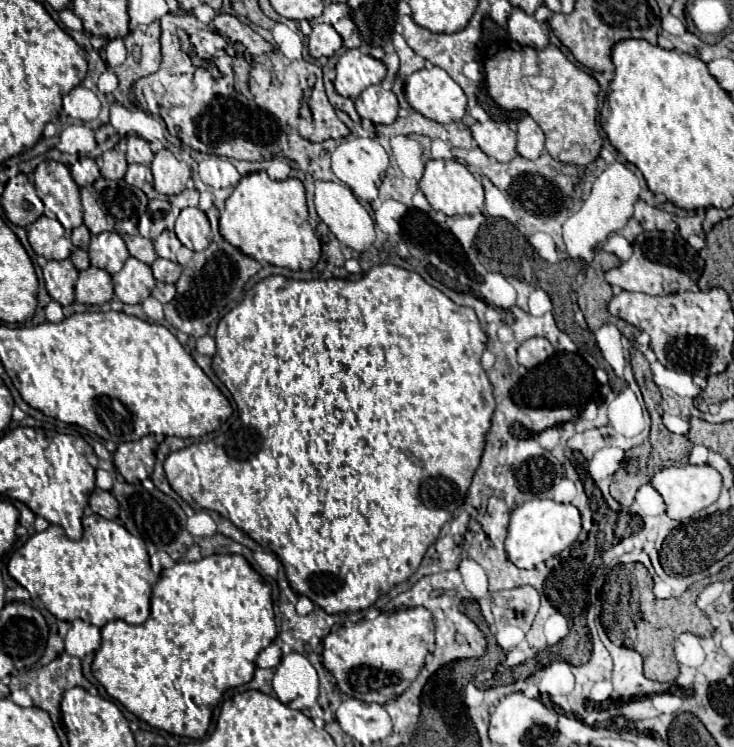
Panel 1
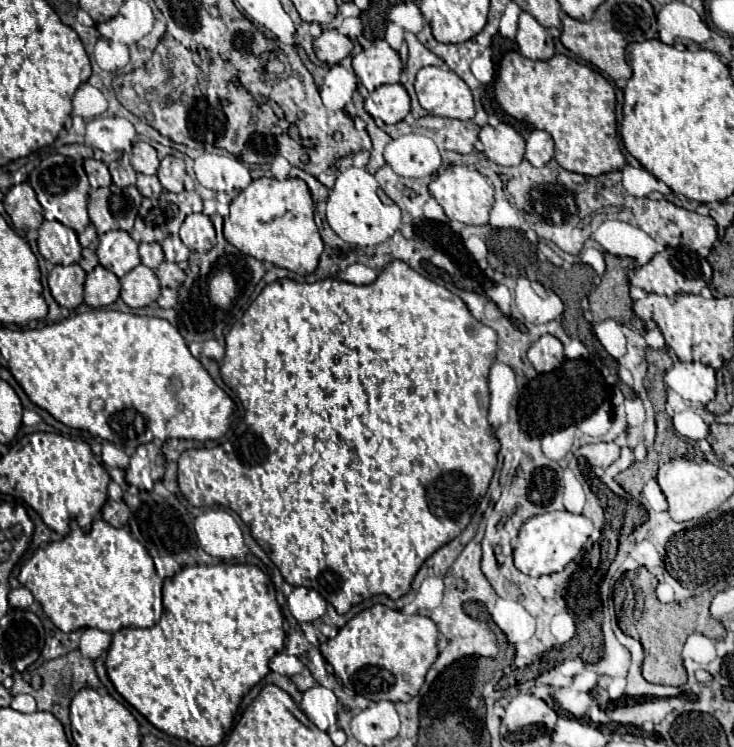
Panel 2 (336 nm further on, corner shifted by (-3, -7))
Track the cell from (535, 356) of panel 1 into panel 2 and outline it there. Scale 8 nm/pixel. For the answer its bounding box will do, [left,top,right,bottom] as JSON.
[527,334,565,372]

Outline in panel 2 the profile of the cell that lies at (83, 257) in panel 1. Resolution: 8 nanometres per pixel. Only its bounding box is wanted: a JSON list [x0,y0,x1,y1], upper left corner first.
[79,250,99,272]

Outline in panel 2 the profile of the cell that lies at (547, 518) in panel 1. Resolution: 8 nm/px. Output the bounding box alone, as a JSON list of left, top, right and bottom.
[513,510,593,576]

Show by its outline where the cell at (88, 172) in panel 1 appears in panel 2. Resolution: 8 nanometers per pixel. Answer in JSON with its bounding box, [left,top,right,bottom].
[83,159,112,188]

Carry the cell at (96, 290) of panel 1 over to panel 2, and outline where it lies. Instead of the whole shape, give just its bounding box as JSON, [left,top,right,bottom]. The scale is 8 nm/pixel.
[85,266,119,308]

